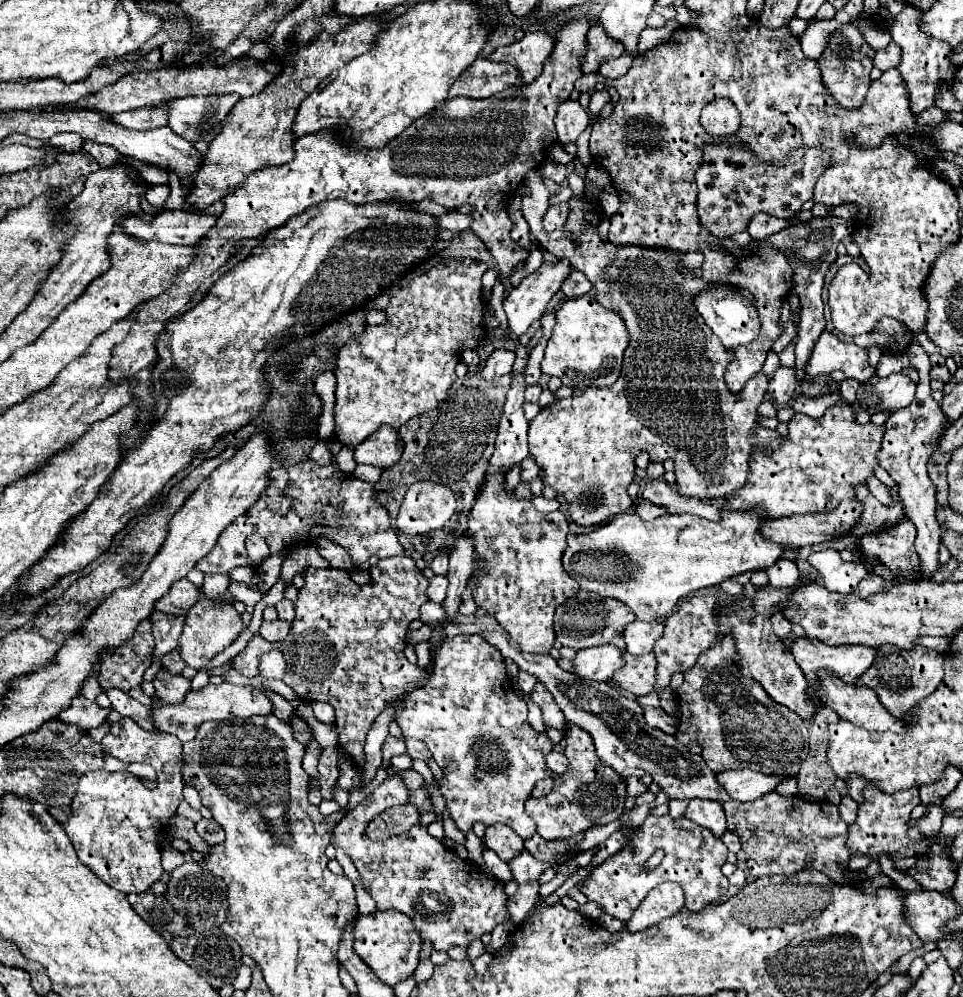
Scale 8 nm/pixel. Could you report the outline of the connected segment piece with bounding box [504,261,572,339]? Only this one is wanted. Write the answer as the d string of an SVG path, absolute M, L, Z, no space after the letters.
M544 261L538 271L530 273L528 277L524 277L524 279L520 281L520 285L512 287L512 291L510 291L510 293L506 295L506 299L504 299L504 311L506 311L506 317L508 317L508 331L510 331L516 339L518 339L520 335L524 335L524 333L530 329L530 325L532 325L534 321L538 321L538 319L546 313L550 299L552 299L554 293L560 289L560 285L562 285L562 281L568 277L568 271L570 271L570 269L572 269L572 267L570 267L568 261L558 261L558 263L548 263L548 261Z

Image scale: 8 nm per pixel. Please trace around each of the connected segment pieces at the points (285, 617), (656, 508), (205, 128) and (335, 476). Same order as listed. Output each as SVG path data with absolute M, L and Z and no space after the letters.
M282 599L276 605L276 611L278 611L278 619L282 619L282 621L292 621L294 619L294 603L288 601L288 599Z
M638 499L636 505L634 505L634 513L642 519L642 521L652 521L656 517L660 517L662 513L666 513L666 507L660 507L660 505L654 505L646 499Z
M194 95L170 101L166 103L168 127L186 141L202 141L210 145L238 99L238 95Z
M306 459L292 467L276 467L270 475L272 483L260 495L260 499L240 519L232 521L218 537L214 549L202 557L194 567L202 573L226 575L238 565L246 565L244 539L251 533L263 534L270 545L270 553L280 553L296 543L310 543L320 537L328 537L340 543L350 555L354 565L366 563L372 555L392 557L402 555L404 547L398 543L396 529L392 527L388 511L374 501L374 489L370 483L342 473L338 465L318 467Z

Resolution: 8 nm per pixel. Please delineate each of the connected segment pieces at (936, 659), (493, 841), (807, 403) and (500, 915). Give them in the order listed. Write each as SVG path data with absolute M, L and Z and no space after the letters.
M880 647L872 667L858 679L858 683L874 689L880 697L880 703L884 703L884 707L888 707L892 715L896 715L898 719L908 719L918 701L936 691L936 687L942 681L942 675L944 655L936 649L914 647L908 651L902 647Z
M502 823L486 827L484 843L504 861L514 859L524 849L524 841L508 825L502 825Z
M834 393L830 395L822 395L822 397L806 397L806 395L800 395L794 399L794 405L792 409L798 413L804 413L804 415L810 415L810 417L820 417L830 405L836 404L840 401L841 395Z
M400 775L388 777L334 827L334 841L354 861L360 873L360 885L376 901L378 909L406 913L420 939L430 941L436 951L448 951L450 947L468 949L472 941L510 919L510 897L504 891L504 881L484 873L480 865L460 859L432 837L426 825L414 825L408 833L388 837L386 841L372 841L366 835L370 821L392 805L410 803L410 795L412 791Z

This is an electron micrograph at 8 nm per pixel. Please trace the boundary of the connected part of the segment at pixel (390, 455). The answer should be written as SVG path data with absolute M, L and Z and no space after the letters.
M380 427L376 435L370 435L368 439L364 439L364 443L360 443L360 447L356 447L354 459L358 463L374 463L376 467L386 469L400 459L402 449L404 449L404 443L400 441L398 429Z

